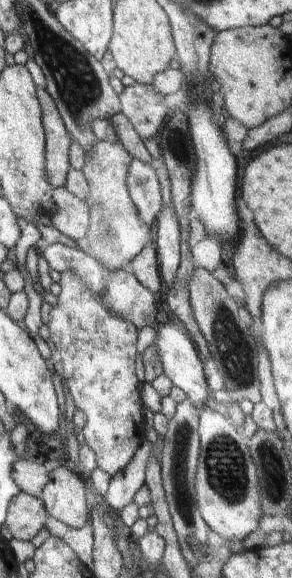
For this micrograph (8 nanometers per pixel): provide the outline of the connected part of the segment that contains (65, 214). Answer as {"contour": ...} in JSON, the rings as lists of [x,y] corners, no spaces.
{"contour":[[[55,187],[52,212],[45,218],[60,234],[77,241],[86,237],[90,228],[90,208],[87,201],[70,194],[65,187]]]}

